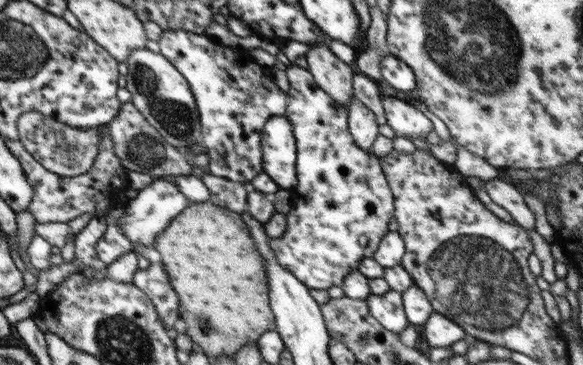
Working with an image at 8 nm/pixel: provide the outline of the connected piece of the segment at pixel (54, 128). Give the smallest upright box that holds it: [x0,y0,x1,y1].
[17,111,92,177]

